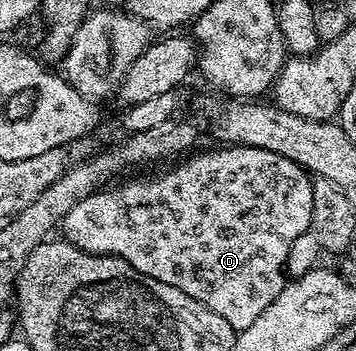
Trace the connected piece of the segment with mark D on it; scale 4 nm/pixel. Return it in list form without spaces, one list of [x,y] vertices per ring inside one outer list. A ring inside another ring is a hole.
[[[225,145],[216,149],[220,150],[193,153],[165,174],[101,189],[70,208],[62,231],[67,241],[88,254],[113,254],[138,268],[138,272],[186,292],[186,296],[206,304],[210,312],[218,312],[239,332],[250,328],[286,285],[284,265],[290,246],[302,232],[312,229],[314,192],[308,171],[278,152],[253,146]]]

